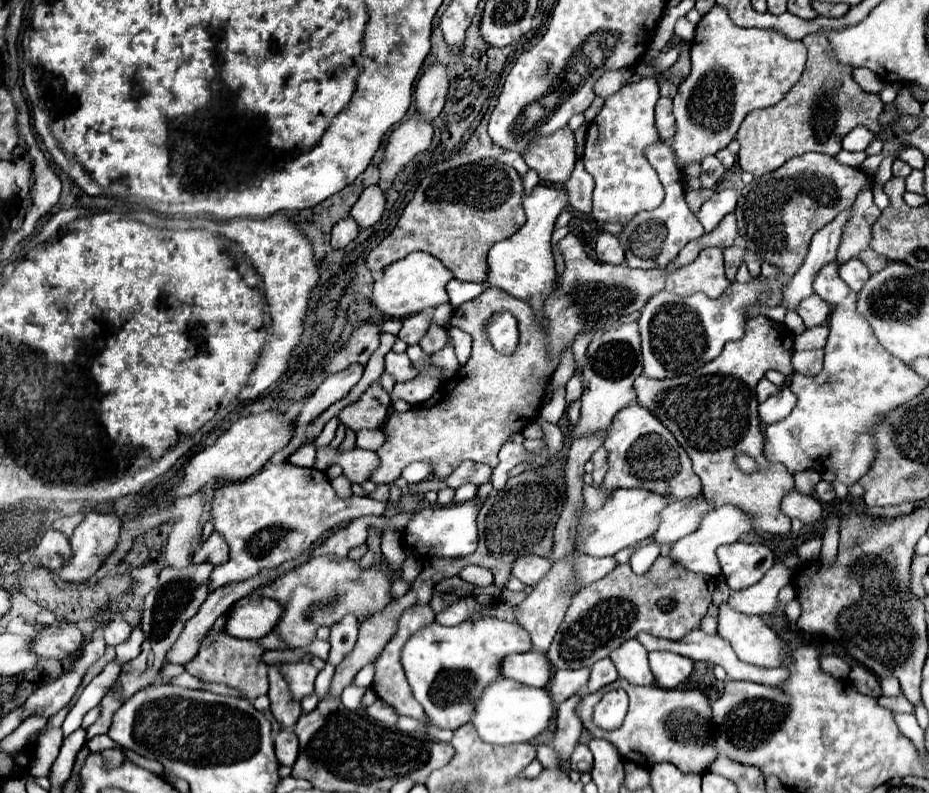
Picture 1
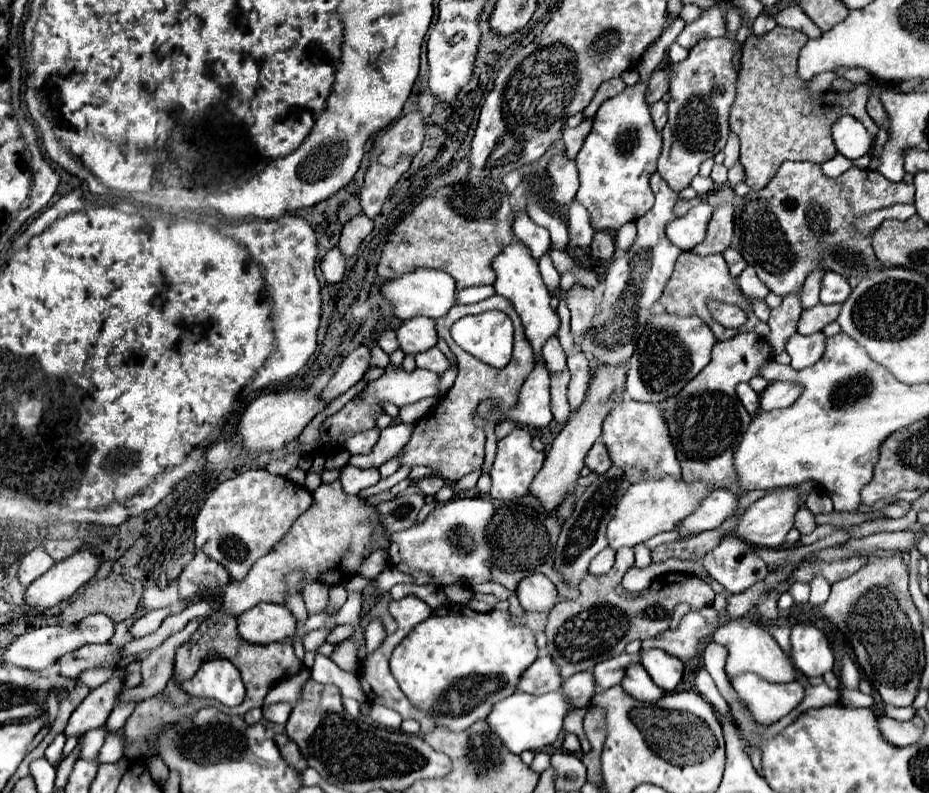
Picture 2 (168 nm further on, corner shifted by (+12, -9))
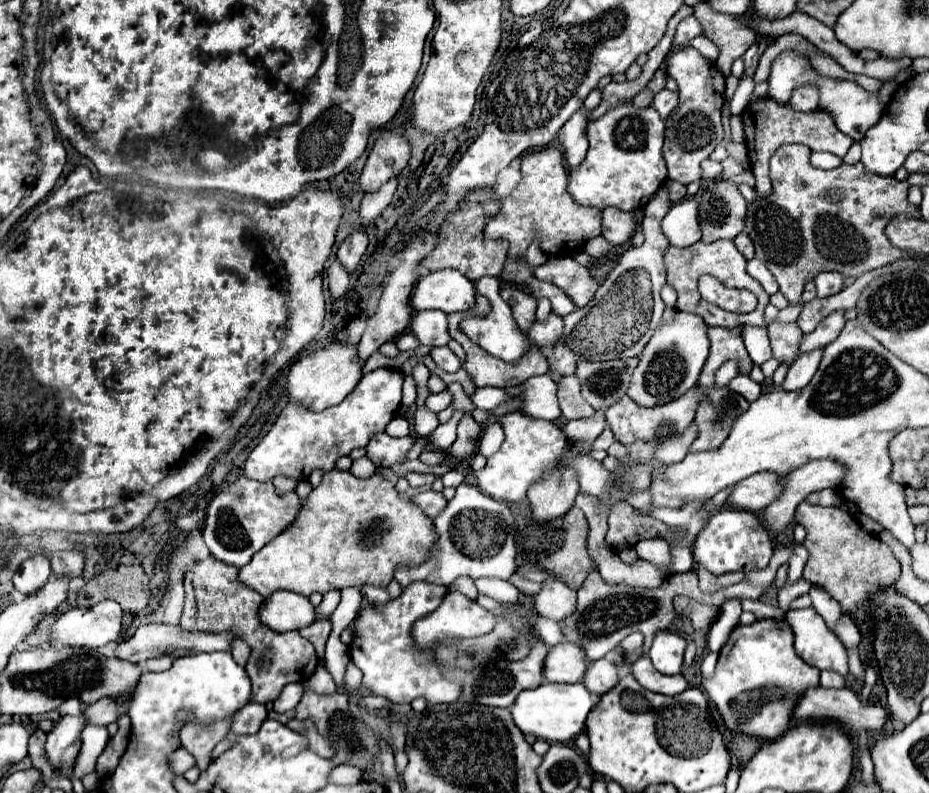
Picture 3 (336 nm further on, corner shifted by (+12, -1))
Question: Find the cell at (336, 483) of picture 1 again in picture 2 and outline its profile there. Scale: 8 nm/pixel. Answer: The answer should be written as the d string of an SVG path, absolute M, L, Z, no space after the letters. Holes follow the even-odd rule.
M340 480L332 484L320 484L314 492L314 504L308 514L302 514L288 532L288 538L256 562L256 566L248 572L244 582L230 582L224 590L224 614L240 614L248 608L254 608L260 602L284 602L284 576L292 570L304 570L306 582L322 580L326 584L348 582L360 562L370 554L366 544L370 542L370 534L374 530L382 530L374 512L374 506L368 506L358 496L344 494ZM350 510L350 512L348 512ZM244 606L244 608L242 608Z

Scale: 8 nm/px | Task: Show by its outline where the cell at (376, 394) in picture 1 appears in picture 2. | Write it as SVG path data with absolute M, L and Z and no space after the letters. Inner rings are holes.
M370 428L370 430L364 430L364 432L358 432L354 434L352 438L346 440L346 450L350 454L366 454L374 444L376 444L376 438L380 436L380 430L378 428Z

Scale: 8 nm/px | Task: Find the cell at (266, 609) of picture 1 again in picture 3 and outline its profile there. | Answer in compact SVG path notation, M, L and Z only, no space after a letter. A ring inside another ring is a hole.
M278 590L260 606L260 620L276 632L302 630L316 620L316 608L302 594Z

